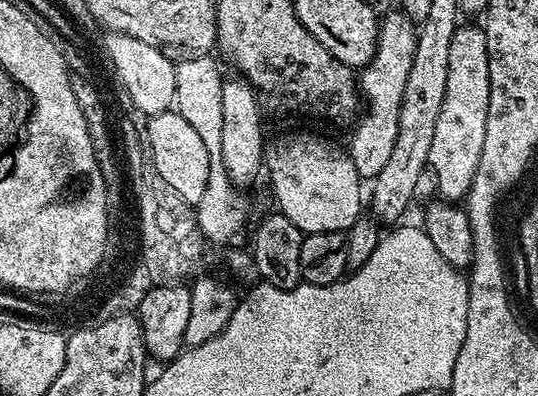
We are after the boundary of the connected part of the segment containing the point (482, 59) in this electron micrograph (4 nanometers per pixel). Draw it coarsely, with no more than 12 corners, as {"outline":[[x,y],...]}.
{"outline":[[482,27],[449,45],[429,148],[438,195],[462,201],[485,146],[489,50]]}

